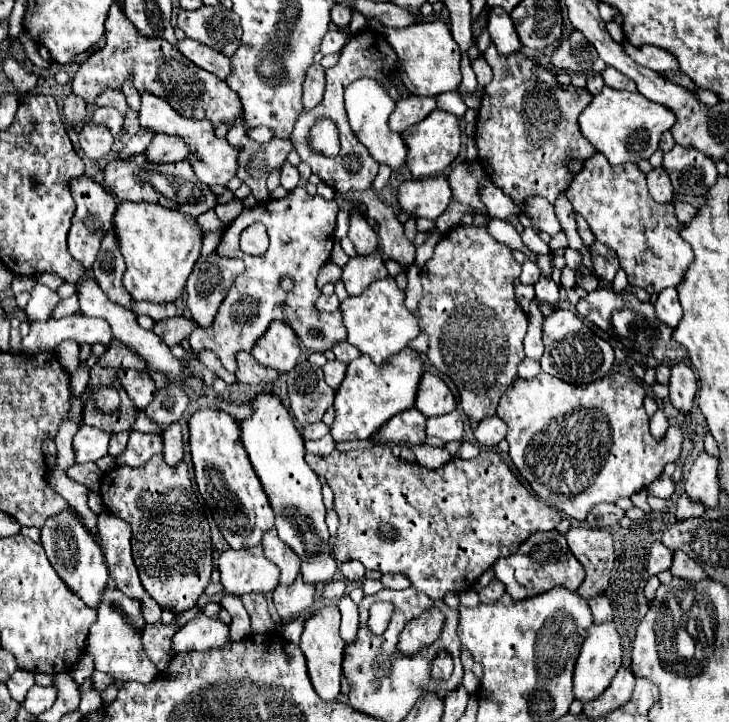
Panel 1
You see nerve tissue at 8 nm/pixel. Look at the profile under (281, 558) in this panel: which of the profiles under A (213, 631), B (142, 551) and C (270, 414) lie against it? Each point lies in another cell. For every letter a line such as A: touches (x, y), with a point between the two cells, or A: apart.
A: apart
B: apart
C: touches (290, 547)

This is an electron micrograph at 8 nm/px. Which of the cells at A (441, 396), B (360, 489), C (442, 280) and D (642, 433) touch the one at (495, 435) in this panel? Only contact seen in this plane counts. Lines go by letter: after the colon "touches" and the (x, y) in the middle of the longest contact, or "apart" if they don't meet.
A: apart
B: touches (488, 448)
C: touches (487, 417)
D: touches (504, 423)

